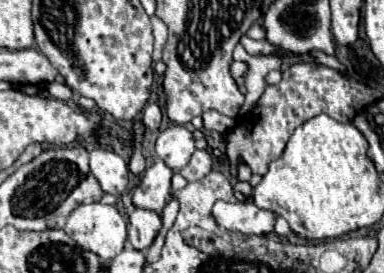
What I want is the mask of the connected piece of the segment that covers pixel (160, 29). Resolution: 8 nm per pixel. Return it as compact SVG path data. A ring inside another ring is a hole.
M152 16L152 26L154 26L154 54L152 54L152 58L154 58L154 62L158 62L162 58L162 48L166 44L168 32L166 32L166 24L156 16Z

